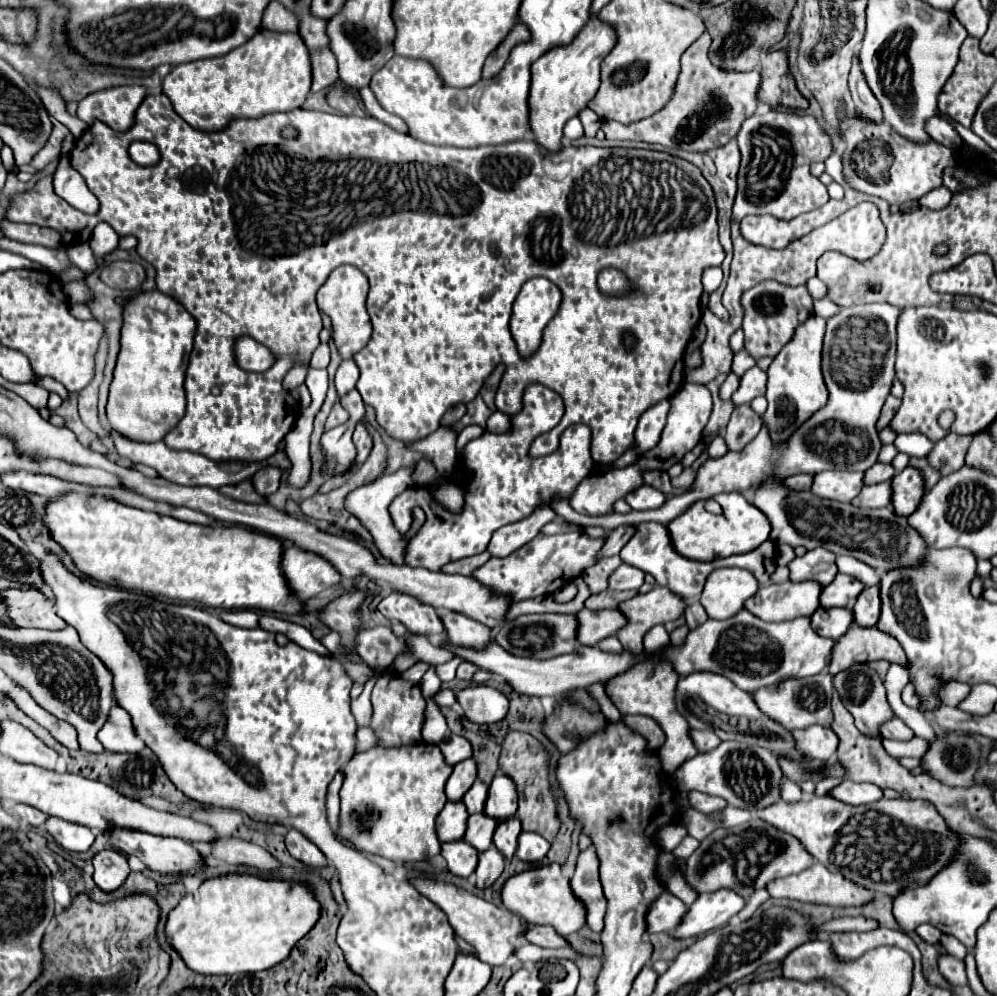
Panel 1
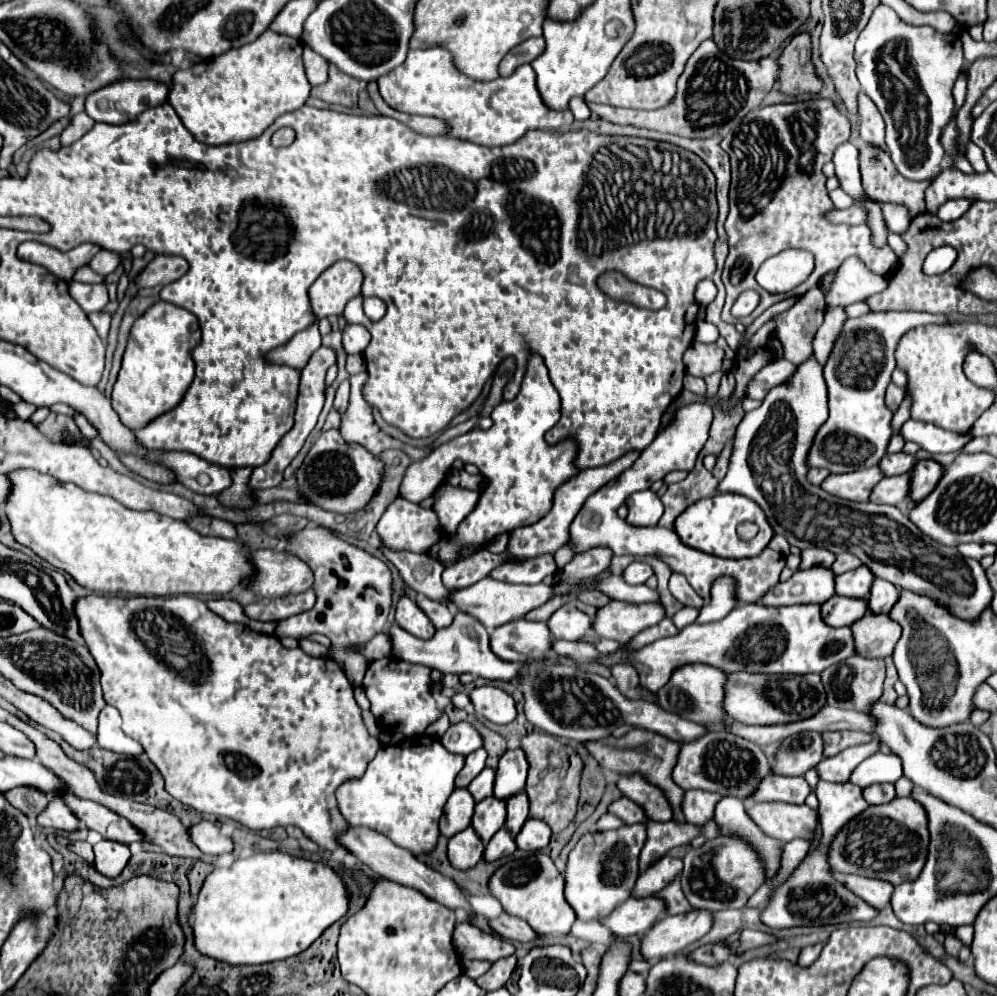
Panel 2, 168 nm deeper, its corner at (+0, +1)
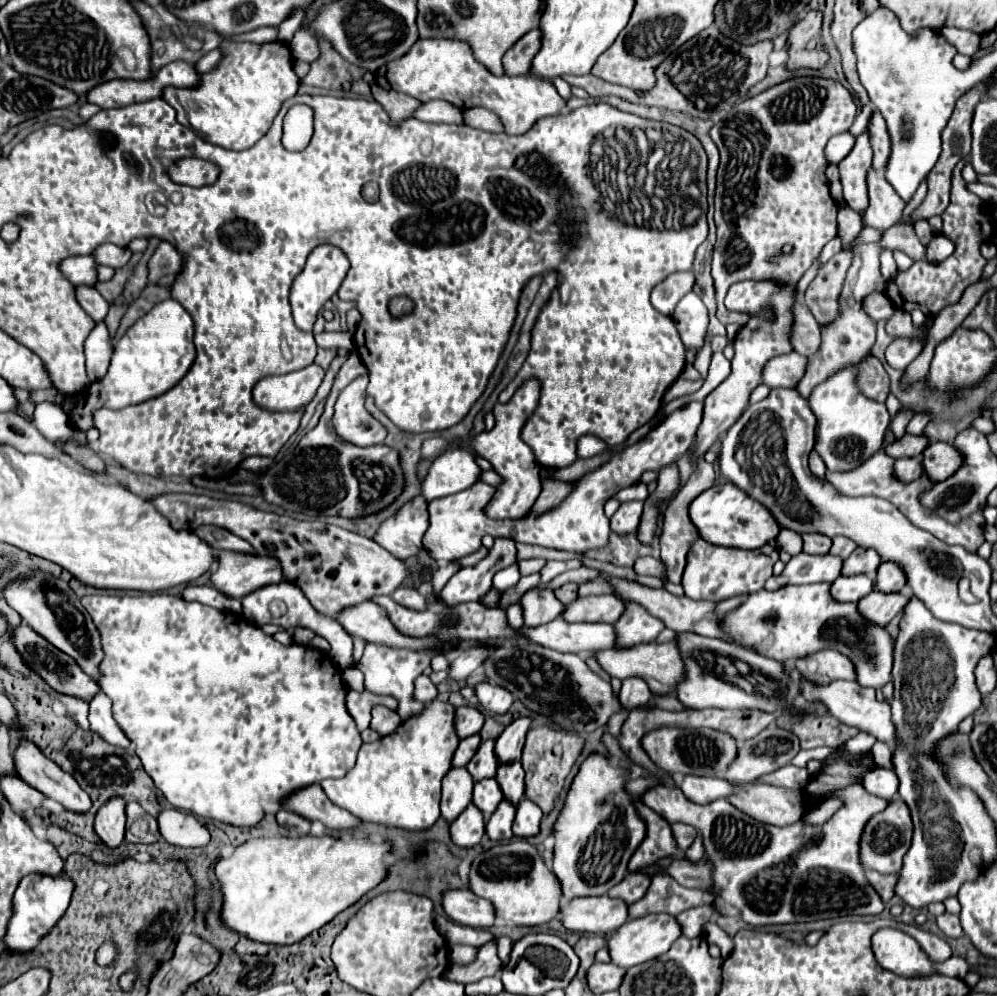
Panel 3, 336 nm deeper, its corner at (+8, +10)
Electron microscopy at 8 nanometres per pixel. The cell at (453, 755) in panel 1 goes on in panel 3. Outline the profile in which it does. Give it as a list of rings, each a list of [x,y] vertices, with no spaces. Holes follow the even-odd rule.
[[[463,706],[463,708],[457,708],[455,710],[455,720],[453,720],[453,728],[457,732],[457,736],[463,740],[467,736],[473,736],[473,734],[479,734],[479,730],[483,728],[483,714],[477,710],[477,708],[469,708],[469,706]]]

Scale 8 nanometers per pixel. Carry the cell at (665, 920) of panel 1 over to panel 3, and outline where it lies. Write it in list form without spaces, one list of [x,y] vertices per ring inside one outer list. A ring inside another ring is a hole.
[[[609,896],[575,898],[561,908],[565,928],[573,932],[605,934],[619,930],[629,920],[629,906]]]

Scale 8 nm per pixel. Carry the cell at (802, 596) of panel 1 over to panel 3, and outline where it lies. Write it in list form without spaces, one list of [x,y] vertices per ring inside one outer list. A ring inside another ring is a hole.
[[[797,554],[793,556],[785,570],[779,576],[771,576],[765,584],[765,590],[777,590],[783,586],[801,586],[801,584],[817,584],[817,582],[833,582],[841,574],[843,560],[831,554],[825,556],[811,556],[811,554]]]

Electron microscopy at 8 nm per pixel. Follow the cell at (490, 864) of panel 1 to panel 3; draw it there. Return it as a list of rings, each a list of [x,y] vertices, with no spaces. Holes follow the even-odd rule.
[[[503,800],[495,814],[487,820],[485,824],[485,832],[491,840],[495,842],[503,842],[503,840],[509,840],[513,836],[511,832],[511,824],[513,824],[513,818],[515,818],[515,806],[509,804],[507,800]]]

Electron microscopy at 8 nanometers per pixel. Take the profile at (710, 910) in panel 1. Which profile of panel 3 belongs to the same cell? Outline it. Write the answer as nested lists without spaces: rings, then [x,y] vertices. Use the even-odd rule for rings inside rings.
[[[651,914],[643,918],[635,918],[625,922],[617,934],[607,942],[607,948],[611,952],[611,962],[621,968],[631,968],[637,964],[643,964],[647,960],[655,960],[657,956],[665,954],[671,944],[681,936],[681,926],[675,916],[671,914]]]

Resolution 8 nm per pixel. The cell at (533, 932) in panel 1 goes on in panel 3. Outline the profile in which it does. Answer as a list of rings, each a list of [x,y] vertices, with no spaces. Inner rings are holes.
[[[449,890],[443,896],[443,908],[447,916],[463,926],[491,928],[495,926],[495,908],[489,900],[475,896],[471,890]]]

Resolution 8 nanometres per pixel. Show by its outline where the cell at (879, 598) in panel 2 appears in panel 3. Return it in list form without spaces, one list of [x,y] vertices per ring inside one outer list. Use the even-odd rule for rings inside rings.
[[[881,562],[875,578],[875,590],[879,592],[901,592],[905,586],[905,576],[901,568],[893,562]]]

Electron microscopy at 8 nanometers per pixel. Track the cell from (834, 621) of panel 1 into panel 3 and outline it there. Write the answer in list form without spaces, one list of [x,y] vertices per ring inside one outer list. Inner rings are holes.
[[[859,574],[859,576],[839,576],[833,584],[831,584],[831,596],[835,600],[841,602],[853,602],[857,604],[863,596],[867,596],[869,592],[873,592],[873,578],[867,574]]]

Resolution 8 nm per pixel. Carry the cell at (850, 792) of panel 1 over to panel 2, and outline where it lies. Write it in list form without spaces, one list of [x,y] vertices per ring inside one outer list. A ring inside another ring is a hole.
[[[879,783],[879,785],[869,785],[863,789],[863,797],[871,805],[885,805],[897,797],[895,787],[891,783]]]

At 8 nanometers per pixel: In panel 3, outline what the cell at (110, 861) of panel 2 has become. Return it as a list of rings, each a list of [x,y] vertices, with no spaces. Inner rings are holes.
[[[113,798],[105,806],[99,808],[95,816],[95,834],[101,838],[101,842],[115,850],[125,840],[125,800]]]

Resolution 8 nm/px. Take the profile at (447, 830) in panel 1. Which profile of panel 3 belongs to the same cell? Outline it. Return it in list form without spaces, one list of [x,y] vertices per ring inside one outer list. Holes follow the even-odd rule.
[[[451,768],[443,778],[441,818],[453,822],[469,804],[473,792],[473,778],[465,768]]]

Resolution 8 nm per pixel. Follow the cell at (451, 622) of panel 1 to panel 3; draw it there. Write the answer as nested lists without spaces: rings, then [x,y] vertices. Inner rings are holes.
[[[401,586],[393,592],[393,600],[411,608],[411,610],[427,610],[427,600],[425,596],[415,590],[415,588],[409,588],[409,586]]]

